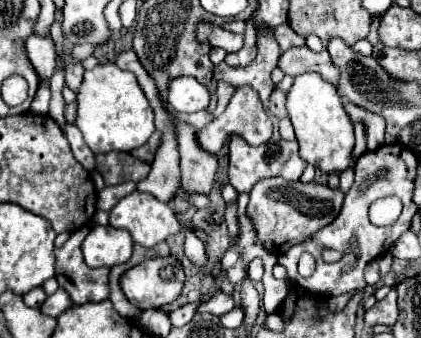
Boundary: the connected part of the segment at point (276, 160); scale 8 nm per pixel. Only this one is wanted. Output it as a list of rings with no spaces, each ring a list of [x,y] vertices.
[[[275,119],[275,128],[271,137],[271,143],[277,143],[277,147],[251,147],[245,143],[245,139],[233,135],[231,143],[229,143],[229,165],[228,165],[228,179],[231,185],[243,193],[243,191],[251,191],[251,187],[265,177],[285,177],[289,181],[297,181],[303,173],[303,169],[307,167],[307,163],[299,157],[299,147],[297,141],[283,141],[279,131],[277,131],[279,119]]]

